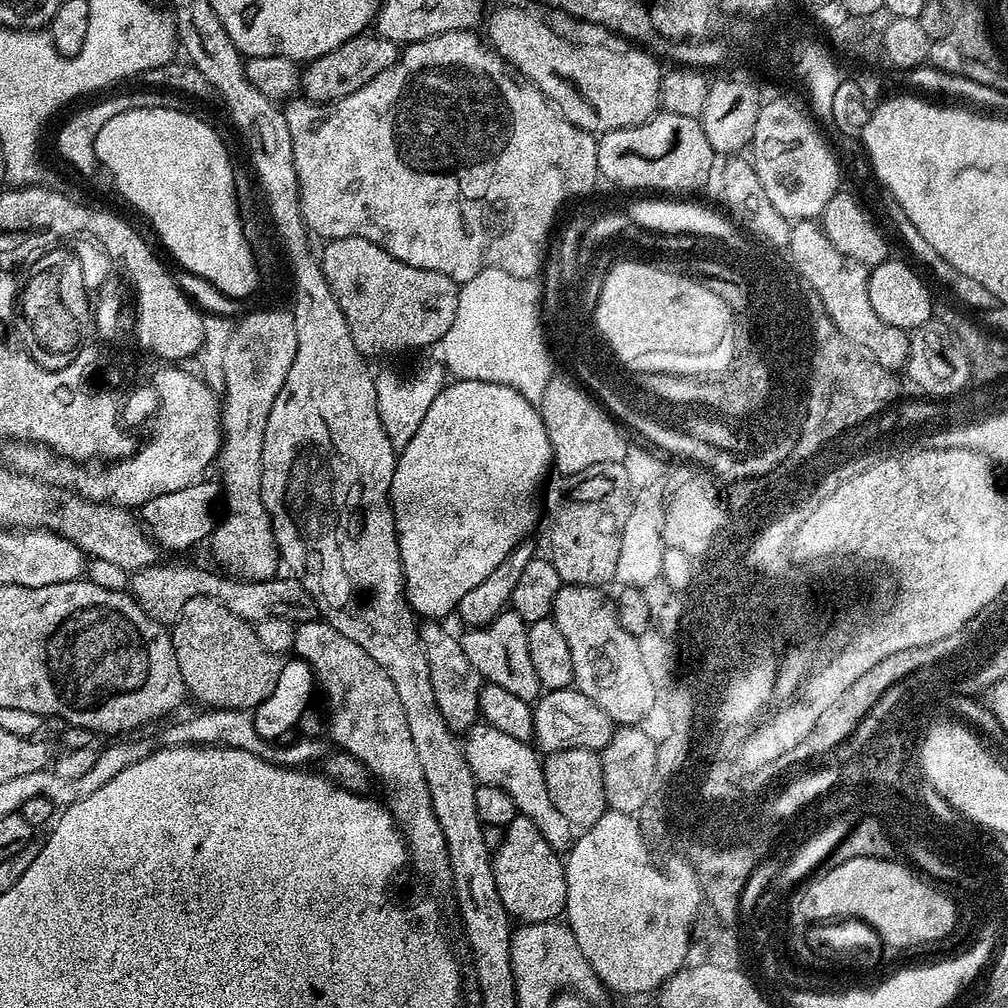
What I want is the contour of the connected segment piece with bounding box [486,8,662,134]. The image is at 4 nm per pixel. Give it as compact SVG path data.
M500 8L497 12L489 11L486 16L487 24L486 43L488 47L493 48L525 81L544 90L547 89L548 79L551 78L553 72L554 75L569 80L580 91L581 98L588 105L585 106L584 113L580 117L575 117L574 123L585 132L596 134L601 130L633 128L657 115L661 107L661 61L653 53L625 40L624 37L608 34L605 35L605 40L600 40L597 44L584 44L581 48L575 48L574 45L567 44L550 25L543 24L538 17L531 16L530 13L523 12L520 8Z

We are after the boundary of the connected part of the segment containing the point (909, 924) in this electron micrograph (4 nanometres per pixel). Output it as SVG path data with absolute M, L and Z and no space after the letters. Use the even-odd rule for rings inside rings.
M854 858L850 862L842 862L842 866L834 866L834 870L829 872L821 871L819 875L813 884L803 885L804 893L798 904L798 911L802 914L838 914L849 921L868 924L889 949L916 948L919 944L932 946L942 938L943 932L950 931L952 908L948 908L948 900L940 900L941 889L936 886L931 888L932 884L923 875L903 863Z

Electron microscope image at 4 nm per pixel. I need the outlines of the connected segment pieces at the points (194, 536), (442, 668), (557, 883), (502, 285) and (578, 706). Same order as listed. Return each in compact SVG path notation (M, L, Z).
M204 478L182 490L174 490L174 494L158 494L158 498L150 498L150 502L140 505L138 509L139 519L148 535L156 541L161 549L169 548L172 552L184 552L187 548L202 543L203 540L205 543L211 537L212 529L218 520L217 513L212 513L215 508L218 508L218 488L215 483L213 484L208 481L208 478Z
M424 622L419 625L420 644L426 654L426 662L430 666L430 686L434 686L434 702L438 702L438 710L452 731L457 734L467 733L481 719L480 688L485 684L483 676L470 666L470 658L466 658L466 650L462 650L459 639L444 629L440 622Z
M517 815L505 829L503 842L495 849L492 869L498 896L509 917L521 923L539 924L559 919L566 910L566 878L561 855L552 848L530 818Z
M487 268L459 289L454 322L440 343L445 371L456 380L506 385L538 404L554 375L554 357L549 352L542 317L541 283Z
M575 687L543 693L533 707L533 716L535 718L533 739L537 749L545 755L574 748L603 751L616 729L615 721Z

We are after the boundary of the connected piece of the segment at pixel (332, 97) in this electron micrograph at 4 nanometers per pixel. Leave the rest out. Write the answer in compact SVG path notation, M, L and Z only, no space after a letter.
M375 34L355 36L342 42L342 46L330 50L330 54L322 54L317 60L307 61L300 74L299 91L303 99L310 100L313 104L331 106L335 100L346 98L362 90L362 86L374 82L382 70L390 70L400 54L398 45L386 38Z

